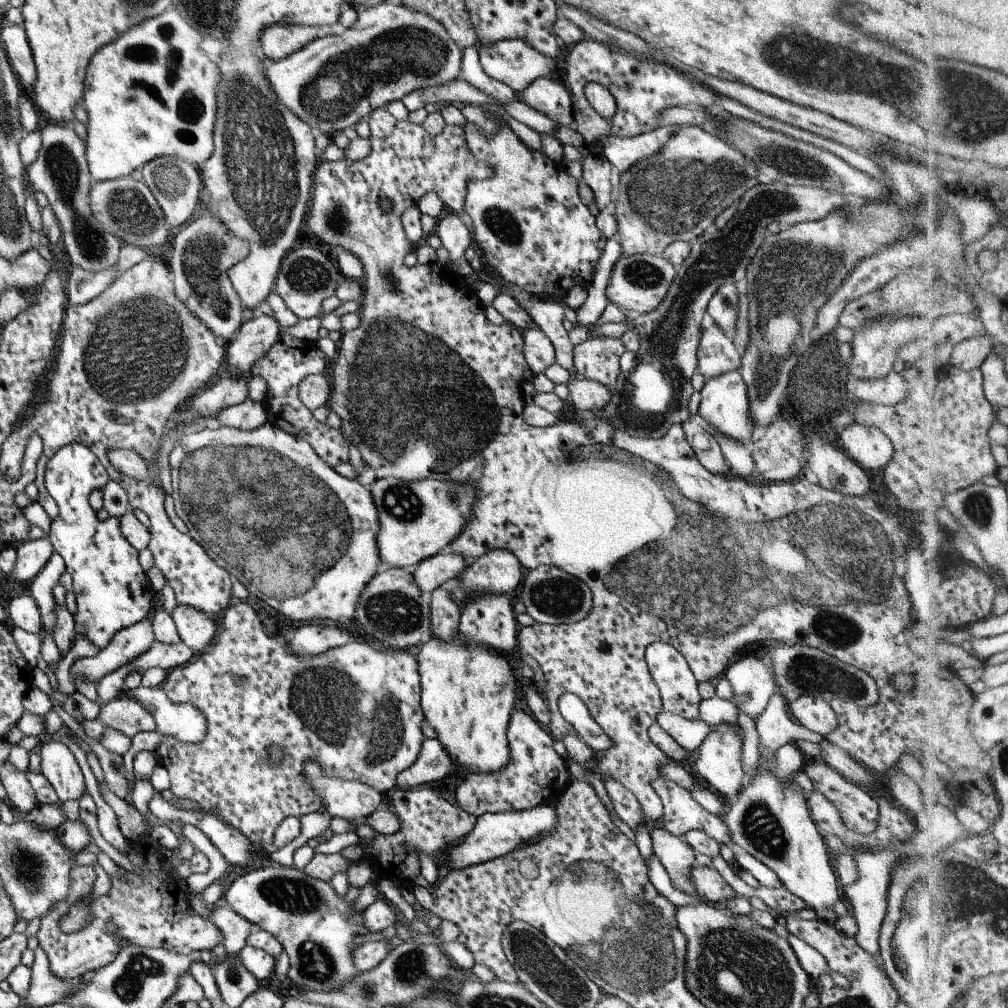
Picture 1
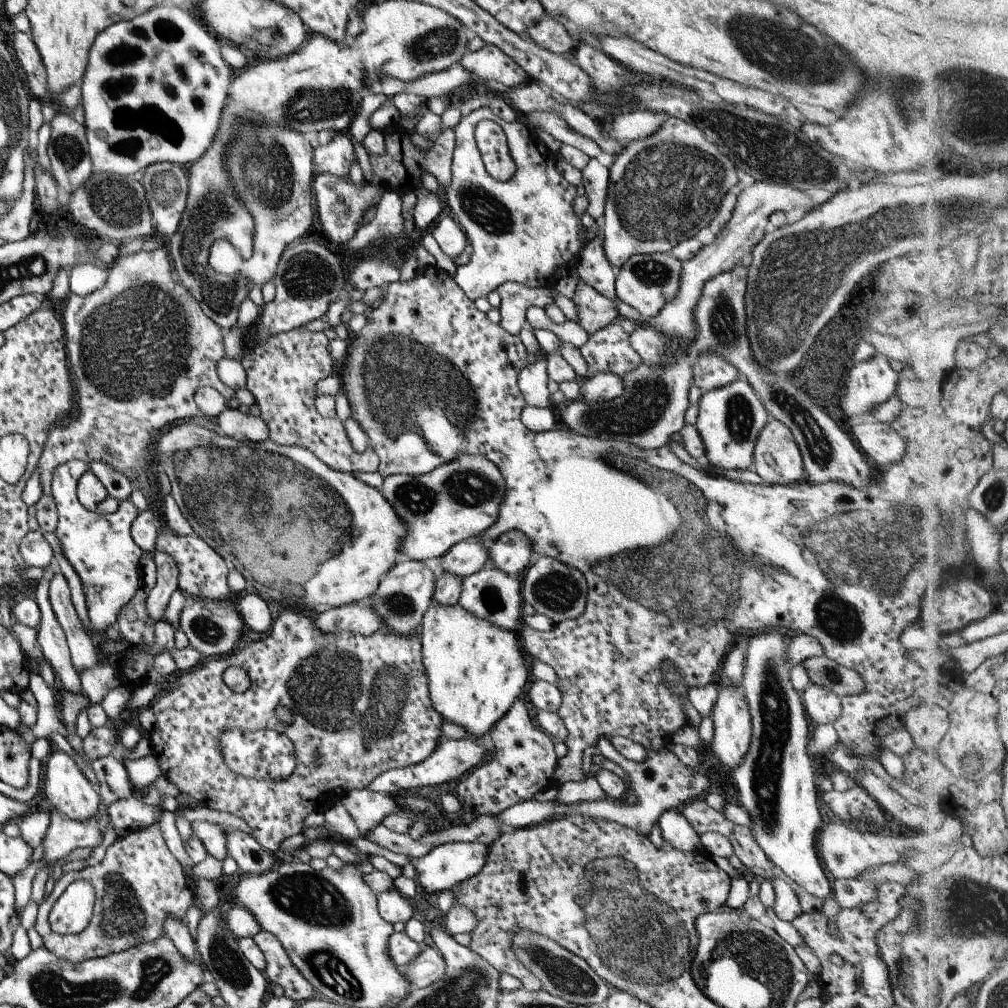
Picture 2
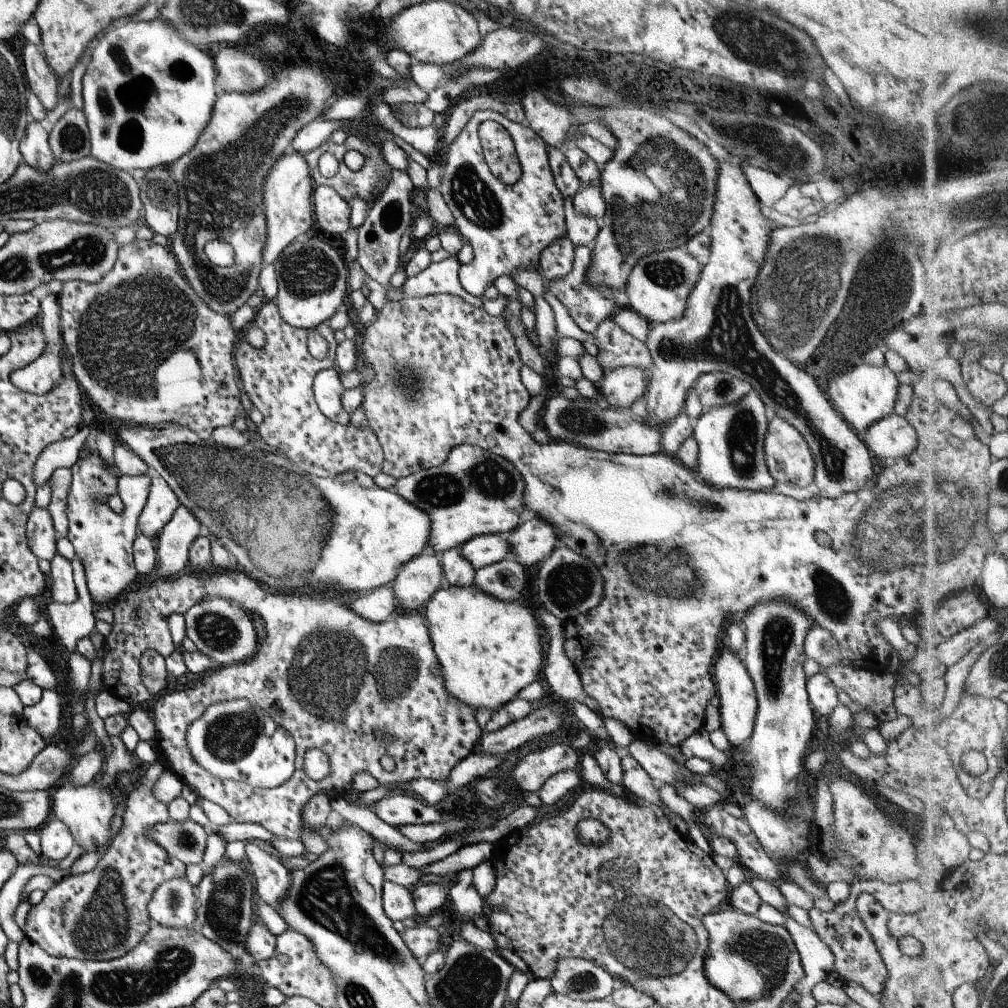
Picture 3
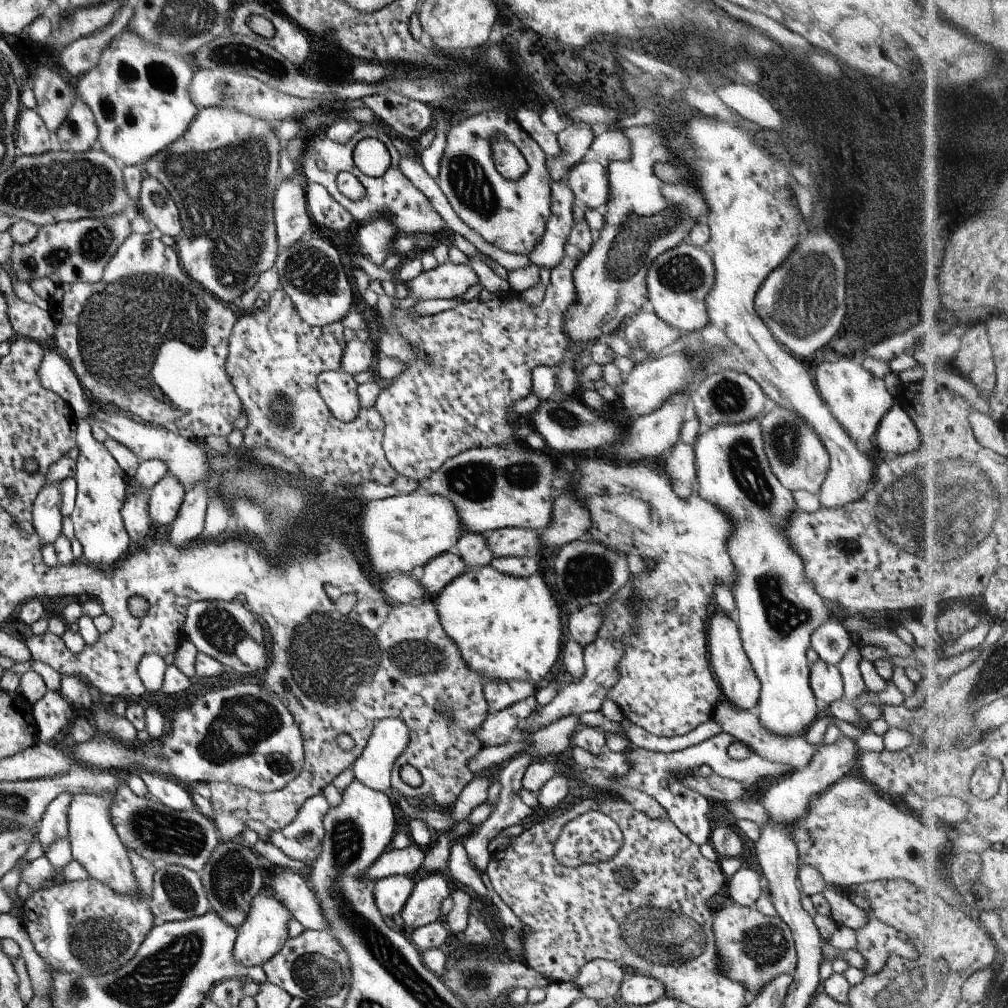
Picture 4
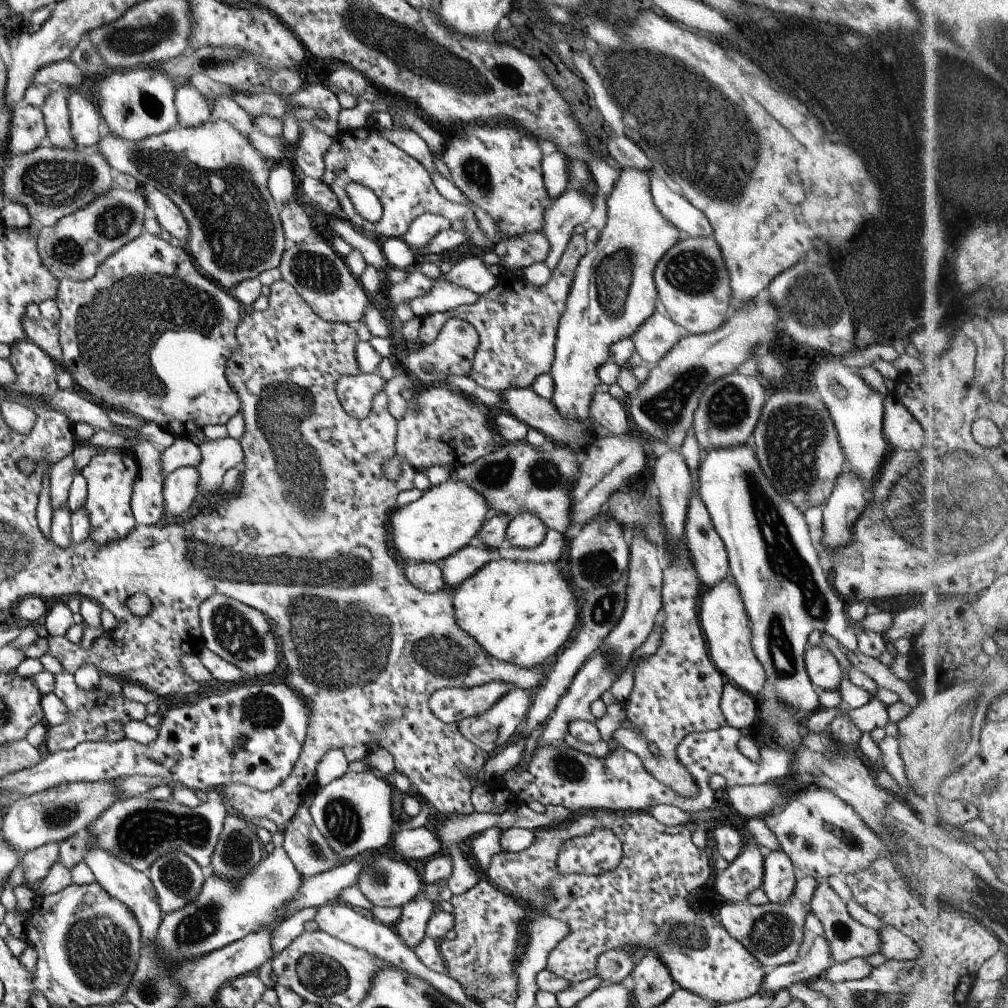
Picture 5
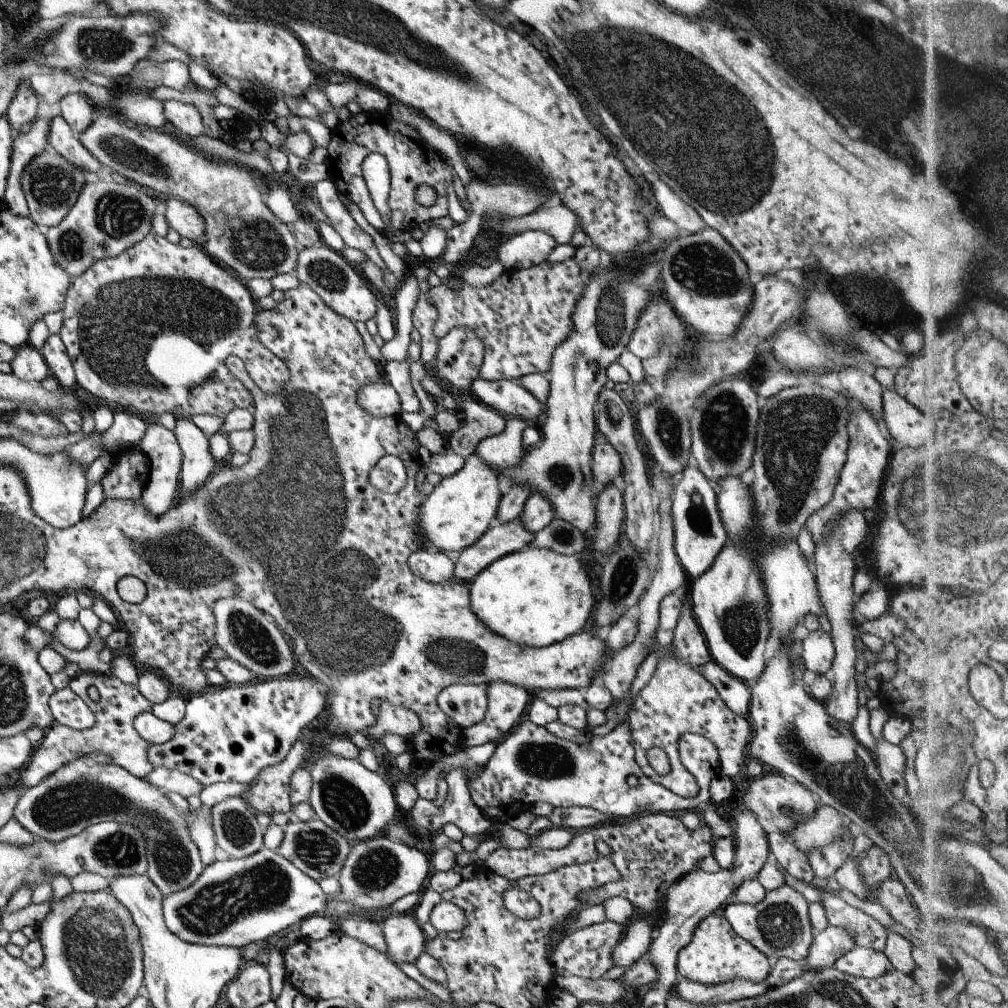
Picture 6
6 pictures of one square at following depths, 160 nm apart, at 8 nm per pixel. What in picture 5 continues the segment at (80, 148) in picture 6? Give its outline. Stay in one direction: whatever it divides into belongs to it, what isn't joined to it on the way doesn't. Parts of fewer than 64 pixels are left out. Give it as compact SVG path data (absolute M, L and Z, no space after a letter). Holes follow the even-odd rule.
M57 90L50 91L48 97L38 108L44 120L44 129L52 147L76 150L70 133L66 96Z

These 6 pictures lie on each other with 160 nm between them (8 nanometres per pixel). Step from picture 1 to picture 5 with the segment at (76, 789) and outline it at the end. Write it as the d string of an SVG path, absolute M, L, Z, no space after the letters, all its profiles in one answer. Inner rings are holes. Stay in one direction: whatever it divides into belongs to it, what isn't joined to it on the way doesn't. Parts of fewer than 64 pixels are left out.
M91 849L83 853L82 860L93 873L95 882L109 893L109 896L122 902L130 913L135 917L140 932L139 942L143 947L153 947L156 941L156 934L162 919L162 912L156 901L156 892L147 873L136 871L120 859L102 851L101 849Z

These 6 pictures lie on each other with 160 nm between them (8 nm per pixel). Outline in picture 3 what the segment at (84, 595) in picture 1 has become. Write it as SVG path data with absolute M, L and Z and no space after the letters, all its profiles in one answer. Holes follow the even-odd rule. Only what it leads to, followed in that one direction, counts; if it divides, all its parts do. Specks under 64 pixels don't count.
M87 445L85 446L89 452L84 457L79 457L70 467L71 471L71 485L69 494L66 498L66 507L64 513L66 514L66 519L68 520L68 531L66 534L66 538L71 542L74 548L74 555L79 559L81 562L82 567L84 568L84 577L86 580L86 587L89 591L90 597L95 604L105 604L105 602L111 602L108 606L111 607L111 604L115 602L119 596L123 596L129 588L131 588L132 584L136 581L139 581L139 576L137 571L134 567L134 562L132 561L132 542L136 535L136 518L138 517L139 511L143 508L145 504L147 495L148 495L148 488L150 485L150 476L151 470L147 470L147 473L140 474L139 476L127 476L127 475L120 475L118 470L114 468L113 465L108 465L101 457L100 454L95 450L94 445ZM112 494L116 494L120 501L123 503L123 513L121 515L116 514L115 512L111 511L108 505L108 498L112 496Z

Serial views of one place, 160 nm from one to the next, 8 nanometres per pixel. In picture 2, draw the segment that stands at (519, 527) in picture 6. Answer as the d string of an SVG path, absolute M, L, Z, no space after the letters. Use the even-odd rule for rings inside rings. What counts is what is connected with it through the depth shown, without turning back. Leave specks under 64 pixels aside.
M407 560L394 564L380 579L373 595L366 599L376 612L383 627L397 634L408 635L418 631L425 610L433 604L434 579L423 561Z

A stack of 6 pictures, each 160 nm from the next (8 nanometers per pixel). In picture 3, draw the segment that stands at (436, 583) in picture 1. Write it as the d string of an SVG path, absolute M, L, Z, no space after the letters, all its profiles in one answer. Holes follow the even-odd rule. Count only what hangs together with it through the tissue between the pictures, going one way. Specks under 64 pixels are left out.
M494 534L470 538L460 546L460 553L474 570L499 562L507 555L511 556L511 552L508 540Z

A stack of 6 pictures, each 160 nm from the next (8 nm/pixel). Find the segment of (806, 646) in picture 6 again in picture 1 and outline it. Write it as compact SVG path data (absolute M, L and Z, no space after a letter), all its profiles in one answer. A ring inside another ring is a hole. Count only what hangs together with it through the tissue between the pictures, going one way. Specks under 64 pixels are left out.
M813 695L797 697L788 704L788 710L795 722L822 737L837 726L835 713L829 707L829 703Z

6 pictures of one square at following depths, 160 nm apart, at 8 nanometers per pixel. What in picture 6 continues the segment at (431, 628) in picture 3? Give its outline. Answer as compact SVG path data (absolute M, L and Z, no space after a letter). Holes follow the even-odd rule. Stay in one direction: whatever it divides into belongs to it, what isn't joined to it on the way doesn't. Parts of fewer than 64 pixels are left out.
M527 547L521 550L512 552L511 554L503 555L497 560L494 560L489 566L486 566L477 576L469 581L469 602L470 609L480 618L485 626L488 626L495 634L501 635L503 638L509 639L511 642L519 643L521 646L527 645L528 647L544 647L559 642L562 638L569 635L578 633L586 629L586 622L590 618L595 606L593 594L591 594L591 582L583 569L584 563L579 558L580 554L572 554L571 556L557 554L548 548Z

